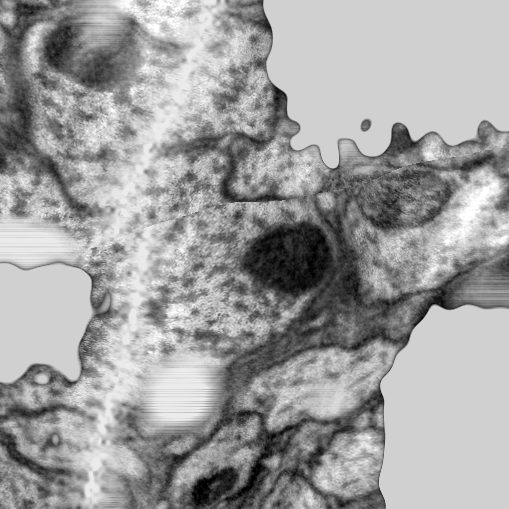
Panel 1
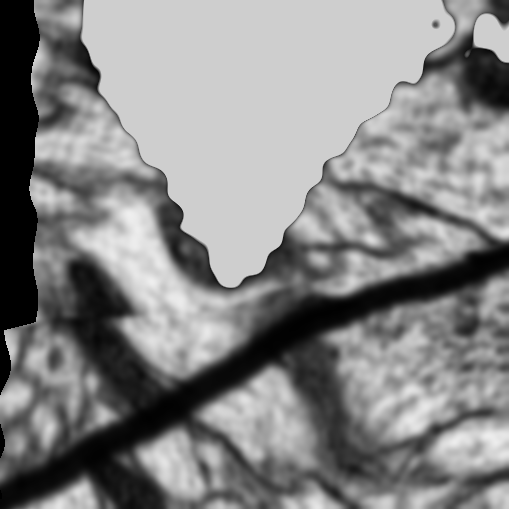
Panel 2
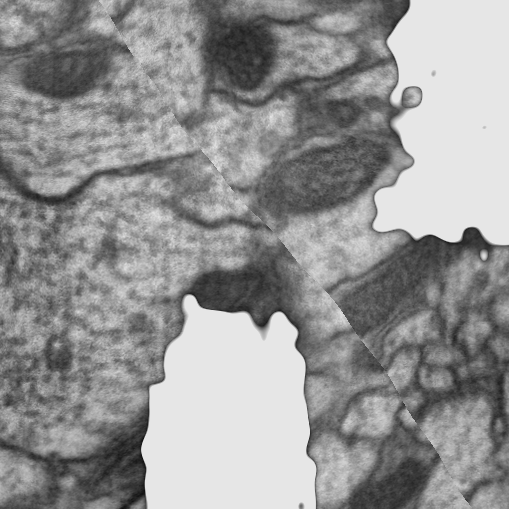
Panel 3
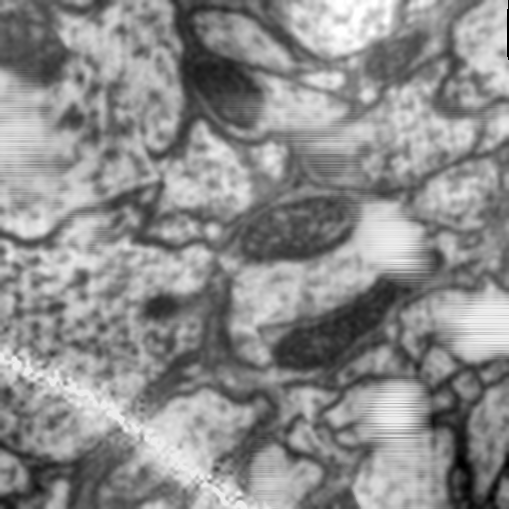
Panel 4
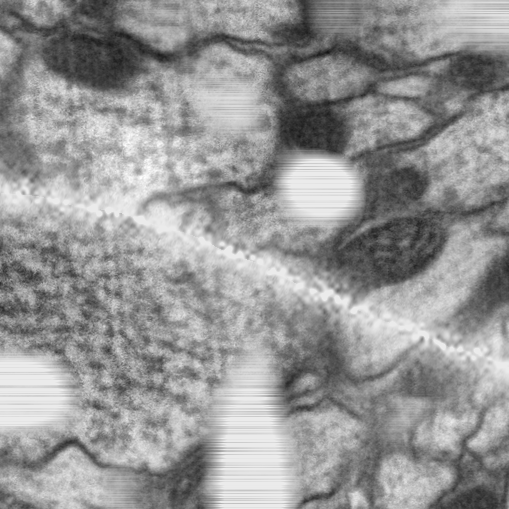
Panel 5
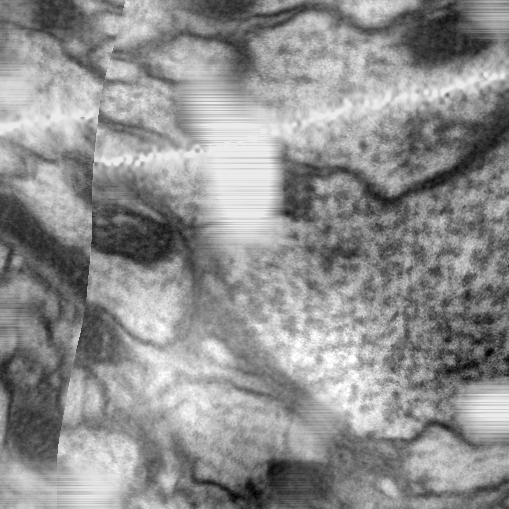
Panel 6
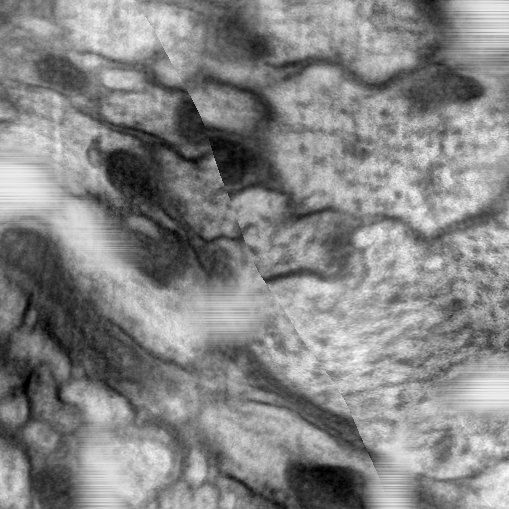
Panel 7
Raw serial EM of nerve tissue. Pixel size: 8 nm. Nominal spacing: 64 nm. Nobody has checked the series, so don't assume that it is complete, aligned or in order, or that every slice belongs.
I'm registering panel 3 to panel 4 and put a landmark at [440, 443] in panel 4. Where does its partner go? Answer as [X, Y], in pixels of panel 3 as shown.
[482, 397]

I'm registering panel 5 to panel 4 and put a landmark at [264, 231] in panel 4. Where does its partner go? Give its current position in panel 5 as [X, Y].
[355, 259]

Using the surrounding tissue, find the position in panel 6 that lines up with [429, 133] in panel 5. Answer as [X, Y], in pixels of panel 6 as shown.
[93, 71]

